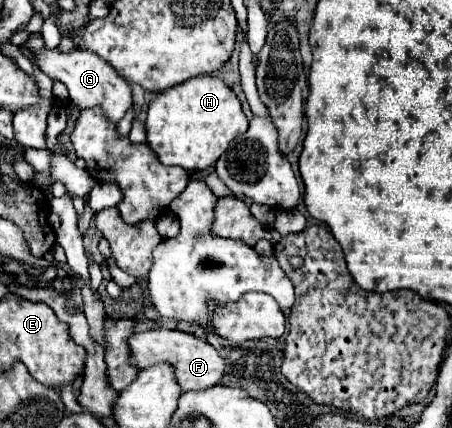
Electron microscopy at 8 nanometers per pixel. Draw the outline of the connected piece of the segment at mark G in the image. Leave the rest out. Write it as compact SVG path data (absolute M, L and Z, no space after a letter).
M35 33L31 39L27 39L21 47L27 47L27 49L35 51L41 71L45 71L51 79L59 79L59 81L63 81L67 85L69 99L79 109L99 107L111 123L117 123L133 107L133 95L131 95L129 83L125 79L121 79L113 71L113 67L109 67L99 55L93 55L93 53L81 51L81 49L77 49L73 53L61 53L59 49L49 51L49 49L45 49L43 39L41 39L39 33Z

